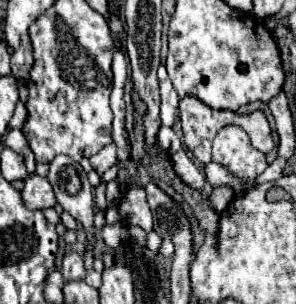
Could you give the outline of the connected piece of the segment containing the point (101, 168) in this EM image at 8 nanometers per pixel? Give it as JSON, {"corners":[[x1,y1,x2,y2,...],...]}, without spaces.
{"corners":[[109,144,109,146,105,146,101,152,97,152,95,156,91,156,89,160,91,160,91,166,95,168,95,172,101,176,103,172,107,172,111,166,115,166,115,162,117,162,117,154,115,154,115,144]]}

